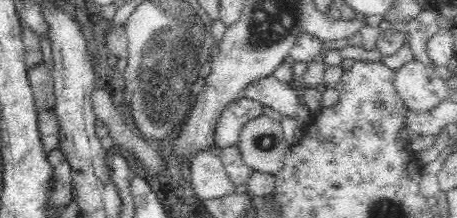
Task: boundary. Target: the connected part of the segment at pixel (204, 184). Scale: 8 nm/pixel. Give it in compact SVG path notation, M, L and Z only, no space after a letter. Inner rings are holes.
M211 148L197 152L189 160L188 180L199 199L221 198L235 193L236 186L225 173L225 167L219 158L219 152Z

